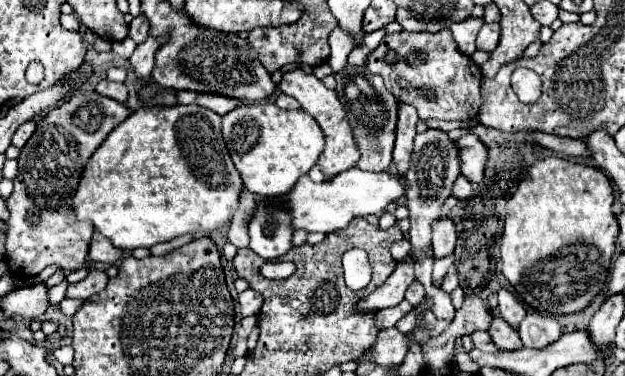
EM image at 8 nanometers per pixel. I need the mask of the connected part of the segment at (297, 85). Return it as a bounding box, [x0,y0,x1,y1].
[279,68,359,178]

